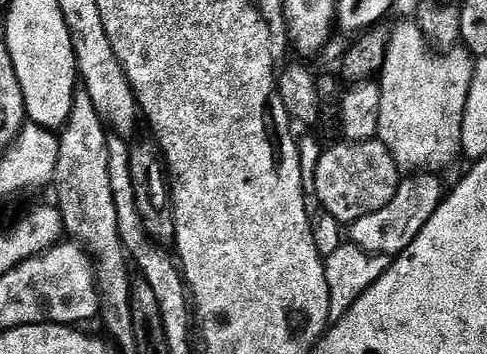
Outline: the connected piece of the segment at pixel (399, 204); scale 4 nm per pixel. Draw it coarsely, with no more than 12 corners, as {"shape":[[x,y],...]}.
{"shape":[[435,173],[404,178],[397,197],[360,214],[364,252],[393,257],[445,198]]}

